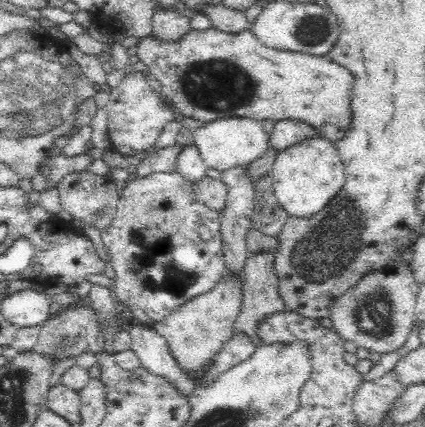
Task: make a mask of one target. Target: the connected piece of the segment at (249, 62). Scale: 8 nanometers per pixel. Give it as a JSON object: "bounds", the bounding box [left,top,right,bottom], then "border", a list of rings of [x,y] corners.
{"bounds":[132,29,353,143],"border":[[[208,29],[186,30],[175,40],[156,38],[152,34],[139,38],[132,52],[147,67],[147,73],[158,81],[162,98],[175,110],[179,118],[194,118],[203,123],[228,117],[246,117],[258,122],[295,120],[320,130],[330,143],[344,140],[353,117],[350,93],[353,75],[325,56],[289,52],[265,46],[250,29],[238,33]]]}

